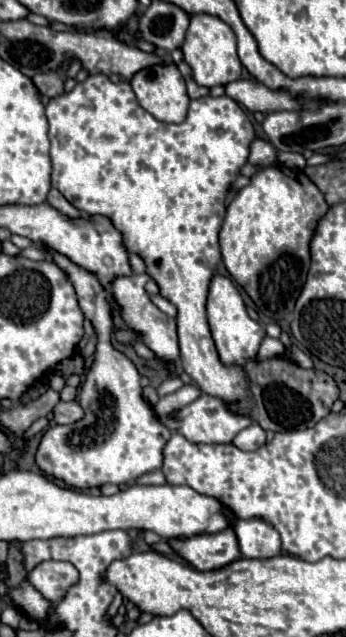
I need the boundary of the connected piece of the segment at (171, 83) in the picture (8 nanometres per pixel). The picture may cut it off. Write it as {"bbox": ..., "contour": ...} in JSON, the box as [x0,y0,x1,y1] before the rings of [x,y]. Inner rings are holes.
{"bbox":[130,62,190,124],"contour":[[[162,62],[162,64],[142,68],[130,78],[130,84],[132,84],[132,90],[134,90],[140,106],[144,110],[148,110],[154,118],[158,118],[162,122],[176,122],[176,124],[184,122],[190,98],[186,94],[186,82],[174,62]]]}

